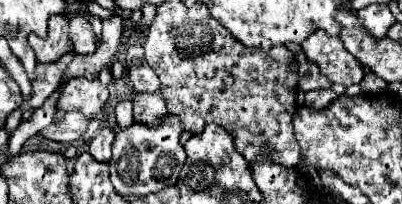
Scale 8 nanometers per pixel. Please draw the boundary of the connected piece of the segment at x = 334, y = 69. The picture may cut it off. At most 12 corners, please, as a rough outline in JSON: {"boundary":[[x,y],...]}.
{"boundary":[[315,31],[301,43],[329,81],[349,87],[361,63],[337,37]]}

